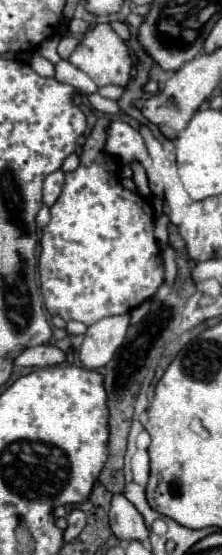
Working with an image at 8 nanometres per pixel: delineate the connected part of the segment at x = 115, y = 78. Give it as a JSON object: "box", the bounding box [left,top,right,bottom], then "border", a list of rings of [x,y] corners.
{"box":[68,24,134,86],"border":[[[96,24],[90,32],[86,32],[84,40],[80,46],[72,52],[68,58],[74,66],[84,70],[98,86],[108,86],[108,84],[118,84],[118,86],[128,86],[130,82],[130,66],[134,62],[132,50],[124,44],[120,36],[110,28],[110,24]]]}

